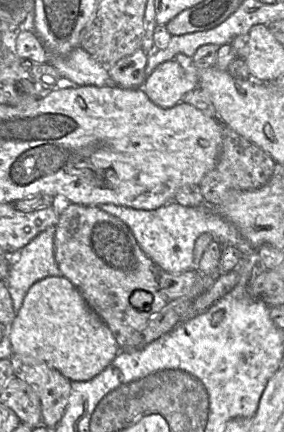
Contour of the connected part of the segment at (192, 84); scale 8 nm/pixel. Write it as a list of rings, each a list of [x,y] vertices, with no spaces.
[[[173,59],[158,65],[140,88],[154,104],[171,108],[182,102],[184,96],[197,86],[197,76],[186,72]]]

